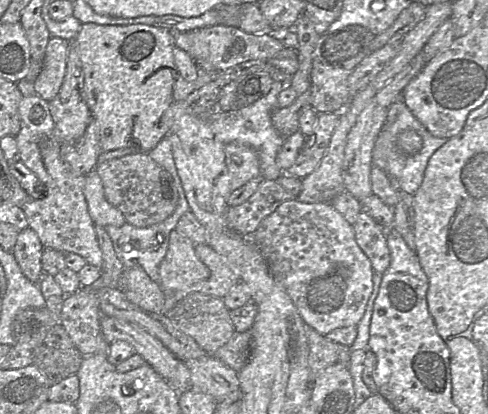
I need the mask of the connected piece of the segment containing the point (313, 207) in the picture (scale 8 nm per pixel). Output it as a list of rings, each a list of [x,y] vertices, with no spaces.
[[[286,200],[249,237],[306,325],[323,336],[338,328],[357,326],[373,291],[374,271],[355,240],[353,225],[331,202]]]

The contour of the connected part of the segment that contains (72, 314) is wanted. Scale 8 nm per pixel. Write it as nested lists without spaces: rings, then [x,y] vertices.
[[[79,289],[65,296],[59,307],[60,324],[71,338],[74,348],[83,356],[105,352],[108,343],[102,337],[99,301],[94,291]]]

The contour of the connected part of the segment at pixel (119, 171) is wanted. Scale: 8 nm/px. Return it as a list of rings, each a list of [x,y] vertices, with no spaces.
[[[134,152],[100,162],[94,171],[101,178],[106,199],[121,211],[126,222],[133,226],[145,228],[161,223],[178,205],[179,194],[173,177],[147,153]]]

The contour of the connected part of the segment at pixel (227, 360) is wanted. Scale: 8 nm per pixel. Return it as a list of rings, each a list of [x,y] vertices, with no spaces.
[[[234,331],[229,341],[213,353],[218,360],[237,373],[248,363],[252,349],[252,335],[249,331]]]

